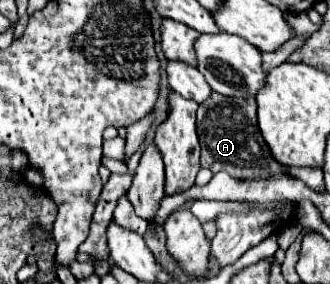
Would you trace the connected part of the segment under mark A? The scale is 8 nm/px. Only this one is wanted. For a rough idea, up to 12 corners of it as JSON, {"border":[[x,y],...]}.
{"border":[[255,99],[199,105],[201,167],[241,181],[285,171]]}

